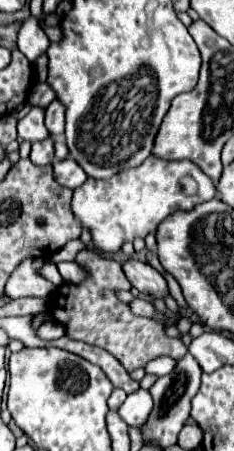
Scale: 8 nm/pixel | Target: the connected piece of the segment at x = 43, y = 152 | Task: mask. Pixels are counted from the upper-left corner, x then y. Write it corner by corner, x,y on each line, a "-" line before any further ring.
47,137
45,141
37,141
37,143
33,143
29,159
31,159
35,165
49,165
49,163
53,161
53,153
55,153
53,137

